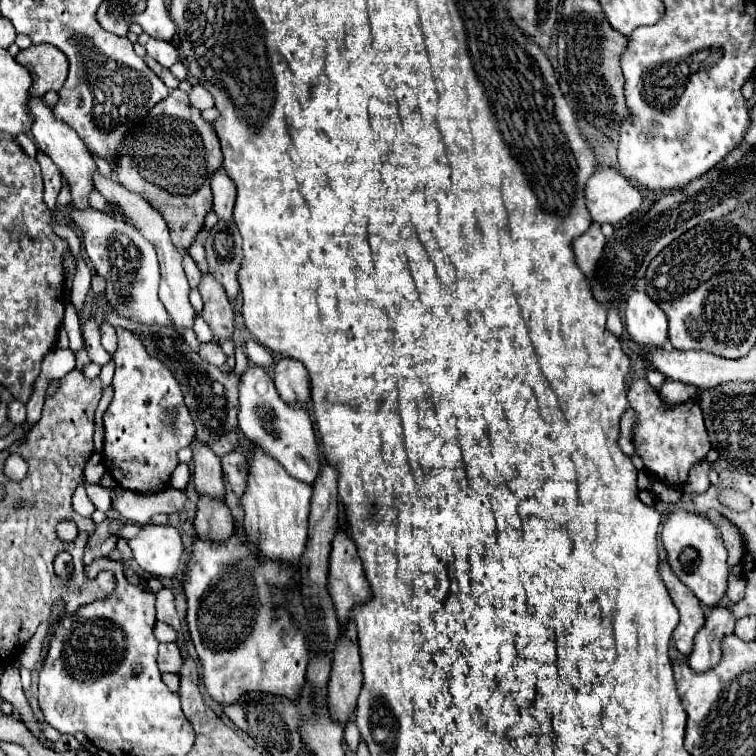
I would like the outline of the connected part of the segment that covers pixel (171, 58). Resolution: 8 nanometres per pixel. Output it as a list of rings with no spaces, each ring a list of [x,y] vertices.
[[[140,34],[138,42],[148,50],[148,56],[152,56],[164,68],[170,68],[178,60],[178,48],[172,44],[172,40],[158,40],[148,34]]]

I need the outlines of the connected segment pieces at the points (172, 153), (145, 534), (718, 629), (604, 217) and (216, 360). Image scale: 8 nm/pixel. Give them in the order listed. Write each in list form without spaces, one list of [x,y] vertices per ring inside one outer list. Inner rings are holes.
[[[172,90],[124,138],[124,146],[116,154],[114,178],[130,192],[146,198],[166,220],[174,246],[188,250],[212,208],[210,176],[220,166],[222,150],[212,124],[204,122],[186,92]]]
[[[146,524],[128,544],[144,572],[154,576],[172,576],[178,572],[184,548],[176,528]]]
[[[712,608],[706,614],[704,626],[694,636],[694,648],[688,654],[688,664],[690,664],[690,668],[694,668],[694,672],[704,672],[704,670],[714,668],[714,664],[718,664],[718,660],[720,660],[720,648],[718,648],[718,644],[722,642],[724,636],[728,636],[728,634],[734,632],[734,622],[736,622],[736,618],[734,618],[734,614],[728,608]]]
[[[614,168],[596,170],[584,188],[586,208],[596,224],[616,224],[642,208],[642,194]]]
[[[212,342],[200,344],[200,356],[216,366],[222,366],[226,362],[226,354],[222,352],[222,348],[218,344],[212,344]]]

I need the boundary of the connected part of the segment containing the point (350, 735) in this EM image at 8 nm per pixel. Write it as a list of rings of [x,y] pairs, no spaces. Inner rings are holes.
[[[350,718],[348,724],[346,724],[346,728],[344,728],[344,742],[346,742],[346,746],[348,746],[350,752],[356,752],[358,740],[360,740],[360,732],[358,732],[358,728],[354,724],[354,718]]]

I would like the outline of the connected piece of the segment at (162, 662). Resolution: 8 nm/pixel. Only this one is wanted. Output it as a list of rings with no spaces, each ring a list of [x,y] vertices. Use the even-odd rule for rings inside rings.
[[[160,644],[158,650],[158,668],[160,672],[174,672],[178,674],[182,668],[182,658],[180,658],[180,650],[176,644]]]

